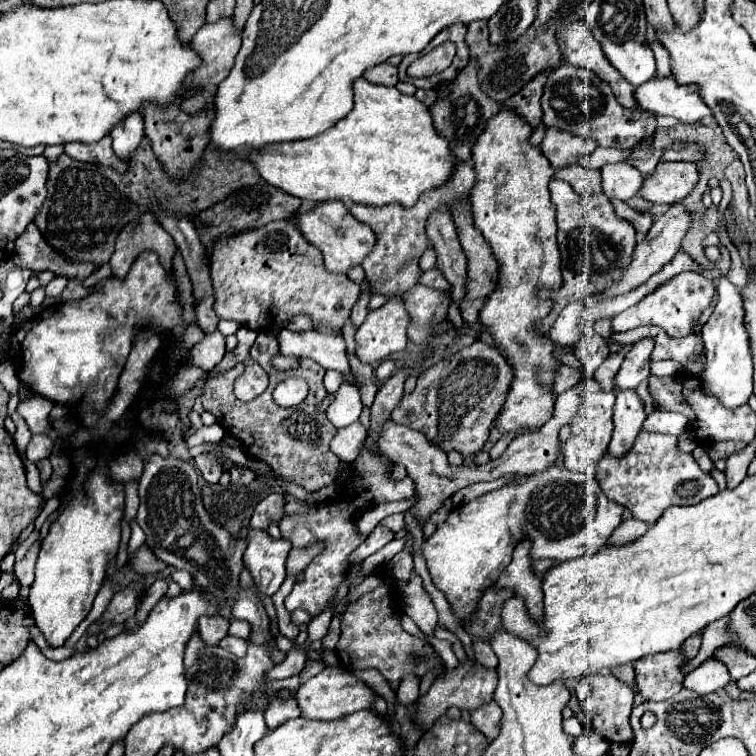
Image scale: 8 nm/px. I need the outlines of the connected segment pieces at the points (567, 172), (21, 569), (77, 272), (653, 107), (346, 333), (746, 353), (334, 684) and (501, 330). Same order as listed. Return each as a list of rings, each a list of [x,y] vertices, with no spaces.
[[[574,165],[568,169],[560,169],[556,171],[556,175],[564,181],[568,181],[572,185],[572,189],[578,195],[602,195],[602,179],[600,179],[600,171],[588,169],[584,165]]]
[[[34,543],[34,545],[26,551],[24,559],[20,559],[20,561],[14,565],[14,573],[16,573],[18,581],[20,581],[20,585],[32,585],[32,573],[34,573],[34,563],[36,563],[38,549],[40,549],[40,545]]]
[[[34,223],[18,237],[18,247],[14,249],[14,255],[10,255],[10,259],[18,267],[26,267],[32,271],[48,269],[56,275],[78,281],[82,281],[96,269],[96,265],[92,263],[62,263],[62,259],[58,259],[58,255],[54,255],[54,251],[46,247],[42,233],[38,231],[38,227],[34,227]]]
[[[670,75],[666,79],[654,77],[634,89],[636,105],[654,115],[670,115],[682,123],[698,123],[712,111],[706,107],[696,85],[678,85]]]
[[[348,318],[348,321],[346,321],[344,327],[342,328],[342,336],[346,342],[348,353],[353,355],[355,354],[356,349],[356,342],[354,339],[355,331],[356,330],[352,321]]]
[[[722,247],[720,249],[721,258],[719,261],[718,278],[718,303],[708,319],[706,325],[702,325],[702,337],[704,337],[704,347],[706,347],[706,373],[700,377],[702,387],[706,387],[712,395],[718,395],[722,403],[730,403],[728,407],[740,407],[742,403],[748,401],[752,395],[752,353],[750,353],[750,337],[746,331],[744,323],[744,303],[738,287],[734,287],[726,275],[731,266],[729,251]]]
[[[336,665],[336,667],[326,667],[322,673],[312,677],[310,681],[306,681],[298,689],[296,701],[298,701],[300,713],[302,713],[300,717],[304,717],[304,719],[340,719],[342,715],[372,707],[374,693],[366,683],[356,679],[350,671]]]
[[[500,107],[500,113],[496,113],[486,121],[482,135],[476,139],[472,147],[474,169],[478,175],[474,195],[470,195],[474,227],[486,239],[498,263],[496,289],[488,293],[480,309],[480,323],[484,331],[494,339],[494,343],[506,351],[508,365],[512,367],[512,375],[514,375],[506,401],[494,421],[494,427],[502,435],[508,435],[508,433],[522,435],[524,429],[536,431],[554,417],[554,403],[556,403],[554,377],[558,367],[562,365],[558,359],[558,353],[574,351],[572,347],[558,347],[550,337],[542,335],[538,329],[538,323],[554,307],[550,299],[542,299],[538,293],[542,289],[558,291],[562,287],[562,271],[560,271],[560,251],[556,247],[556,207],[550,201],[550,191],[548,191],[548,183],[552,181],[554,167],[550,167],[550,161],[542,155],[542,149],[530,143],[530,135],[532,135],[532,127],[530,123],[526,123],[526,119],[522,119],[512,107]]]

